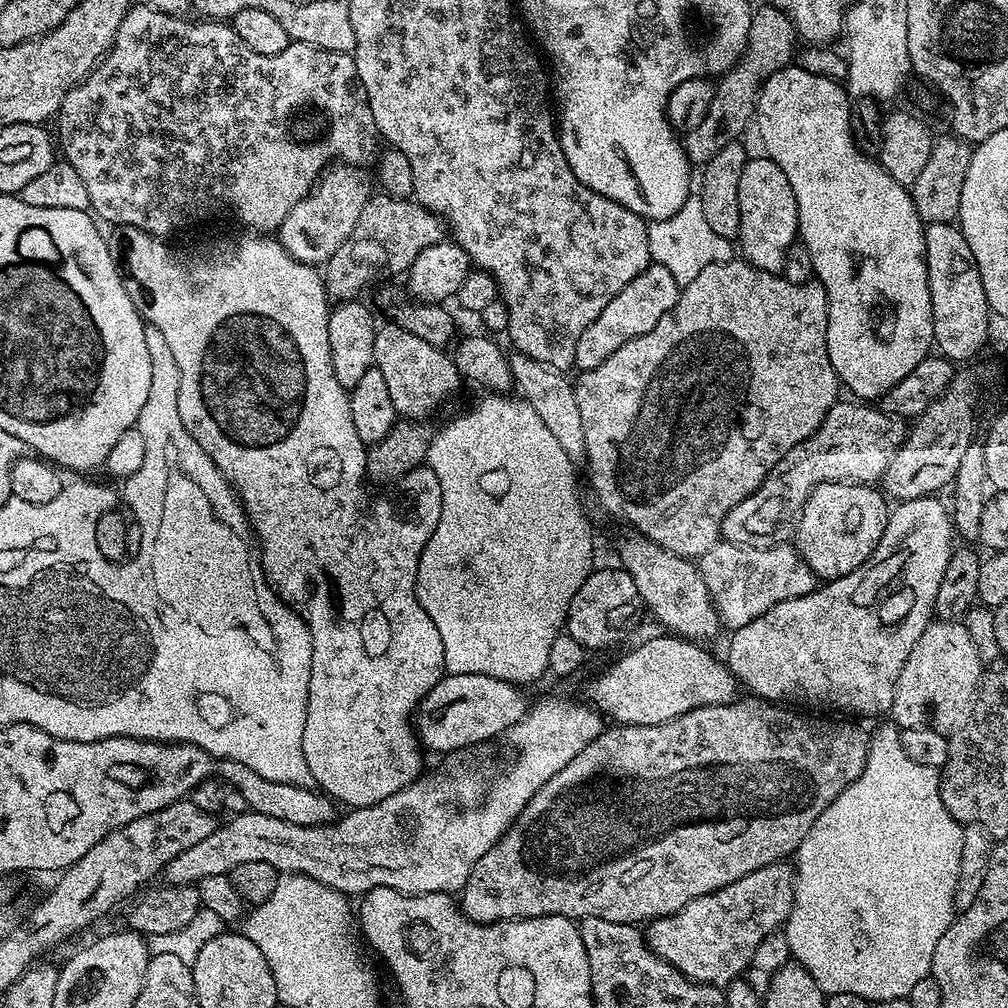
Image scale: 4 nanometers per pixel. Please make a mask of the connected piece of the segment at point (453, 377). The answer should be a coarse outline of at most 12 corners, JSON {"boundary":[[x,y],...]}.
{"boundary":[[391,322],[377,327],[397,417],[431,417],[460,388],[445,349]]}

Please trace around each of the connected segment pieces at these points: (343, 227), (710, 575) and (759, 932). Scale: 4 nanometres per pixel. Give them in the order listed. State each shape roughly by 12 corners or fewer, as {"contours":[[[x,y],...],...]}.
{"contours":[[[333,162],[286,214],[278,239],[303,264],[327,265],[374,188]],[[718,542],[698,567],[728,630],[810,594],[788,542]],[[791,863],[651,921],[646,943],[696,984],[727,986],[794,902]]]}

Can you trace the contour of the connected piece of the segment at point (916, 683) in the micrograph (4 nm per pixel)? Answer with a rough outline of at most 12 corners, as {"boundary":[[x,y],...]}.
{"boundary":[[963,622],[914,642],[891,719],[957,732],[972,719],[982,665]]}

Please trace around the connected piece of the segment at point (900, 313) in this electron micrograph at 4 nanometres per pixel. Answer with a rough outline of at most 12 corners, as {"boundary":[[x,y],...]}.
{"boundary":[[781,68],[760,140],[798,202],[841,385],[930,354],[911,191],[852,141],[843,83]]}

